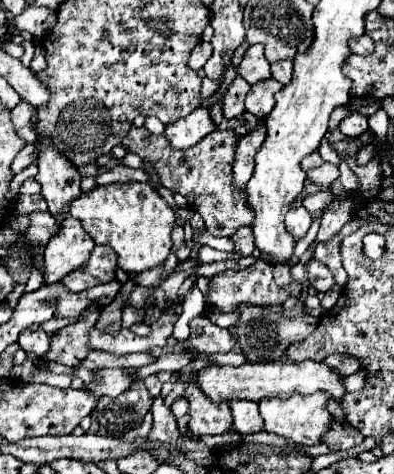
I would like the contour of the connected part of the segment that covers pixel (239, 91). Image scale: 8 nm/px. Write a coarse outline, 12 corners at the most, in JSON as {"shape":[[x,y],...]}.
{"shape":[[234,79],[222,99],[222,115],[234,119],[244,113],[250,85]]}

